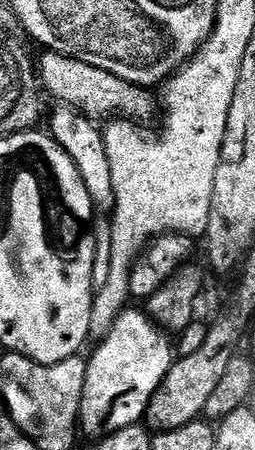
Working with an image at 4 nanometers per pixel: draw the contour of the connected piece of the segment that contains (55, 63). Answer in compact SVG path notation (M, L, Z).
M44 51L41 52L41 54L40 61L38 57L38 80L42 86L43 92L47 94L47 96L49 93L50 96L56 97L52 99L55 99L57 102L63 103L65 105L72 105L77 111L79 111L79 113L85 113L86 116L93 119L101 119L100 117L104 117L103 119L106 119L111 115L121 115L132 119L144 119L140 117L146 116L147 113L151 111L152 97L150 94L148 94L148 91L145 88L142 88L138 85L132 85L126 79L118 79L118 75L110 75L110 71L102 71L102 67L90 67L90 63L82 63L82 59L74 59L73 57L67 57L66 55L55 53L53 51Z

